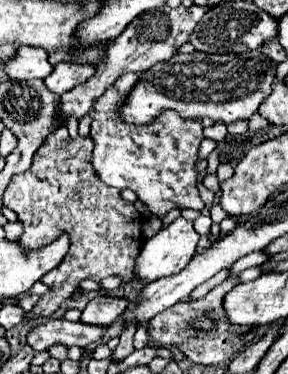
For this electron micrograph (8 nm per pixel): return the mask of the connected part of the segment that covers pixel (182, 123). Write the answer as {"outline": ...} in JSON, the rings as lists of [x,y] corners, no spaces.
{"outline":[[[124,74],[116,80],[116,84],[106,90],[94,102],[92,114],[92,130],[94,138],[94,170],[102,182],[114,188],[130,188],[136,192],[138,200],[142,200],[152,214],[164,218],[172,208],[194,208],[202,210],[204,202],[198,196],[198,148],[204,140],[200,120],[182,120],[174,110],[164,110],[156,122],[148,126],[128,126],[128,122],[116,122],[112,118],[112,110],[124,102],[124,94],[136,86],[136,74]]]}

